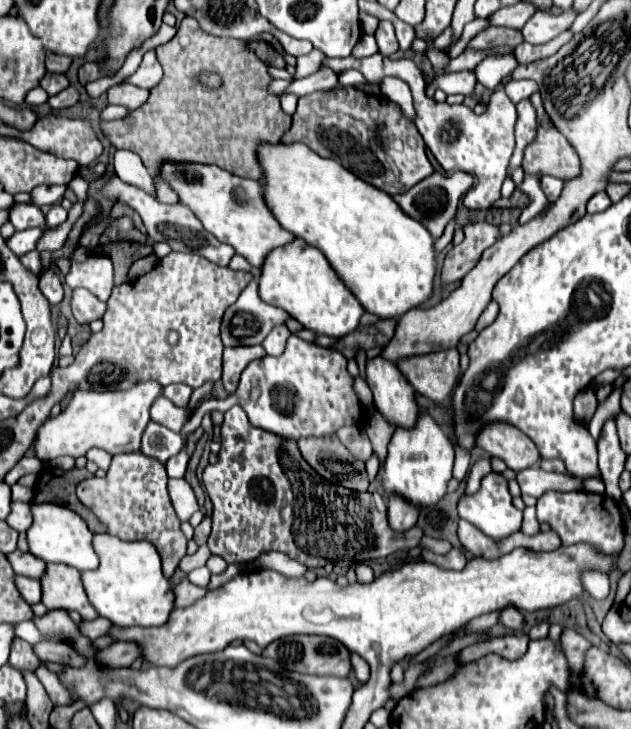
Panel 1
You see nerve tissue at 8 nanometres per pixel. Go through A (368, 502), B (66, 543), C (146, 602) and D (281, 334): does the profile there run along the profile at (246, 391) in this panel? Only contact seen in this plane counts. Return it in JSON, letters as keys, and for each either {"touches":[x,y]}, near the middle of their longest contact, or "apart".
{"A":{"touches":[259,427]},"B":"apart","C":"apart","D":{"touches":[283,350]}}

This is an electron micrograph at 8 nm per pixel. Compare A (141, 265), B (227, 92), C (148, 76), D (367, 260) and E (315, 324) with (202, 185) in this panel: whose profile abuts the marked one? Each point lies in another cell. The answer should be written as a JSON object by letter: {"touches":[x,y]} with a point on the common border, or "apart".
{"A":"apart","B":{"touches":[201,163]},"C":"apart","D":{"touches":[272,213]},"E":{"touches":[273,248]}}

